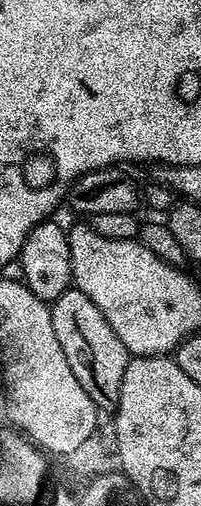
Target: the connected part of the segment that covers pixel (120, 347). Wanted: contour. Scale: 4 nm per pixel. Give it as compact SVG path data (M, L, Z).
M76 289L66 291L59 299L54 300L50 312L52 329L56 329L60 349L64 349L64 357L68 357L68 365L72 365L72 373L76 373L76 381L84 385L95 407L117 408L128 352L120 337L112 333L112 325L104 321L104 313L100 313L100 309L96 309L96 305L92 305L92 301Z

